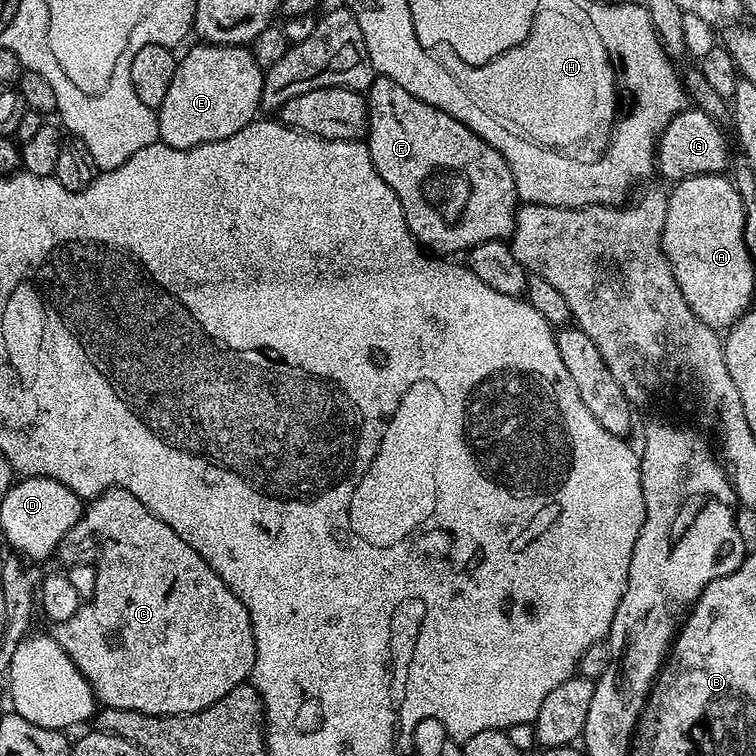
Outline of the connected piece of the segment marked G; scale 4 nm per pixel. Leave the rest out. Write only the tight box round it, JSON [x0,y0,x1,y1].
[656,106,728,182]

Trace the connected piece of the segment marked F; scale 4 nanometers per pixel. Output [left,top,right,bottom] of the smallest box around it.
[366,76,518,254]

